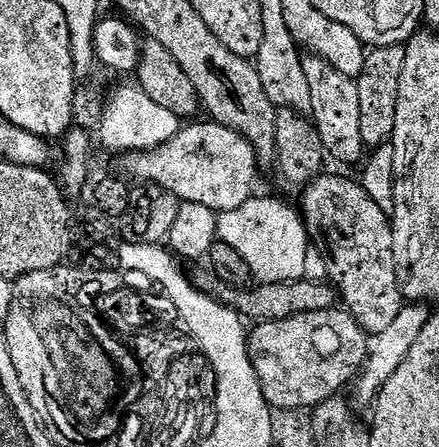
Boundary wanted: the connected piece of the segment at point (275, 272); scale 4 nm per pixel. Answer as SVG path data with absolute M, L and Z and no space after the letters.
M253 195L252 199L242 202L238 210L219 213L219 239L233 247L250 264L257 281L273 284L305 279L309 275L309 225L303 215L297 209L295 212L286 201L260 195Z

